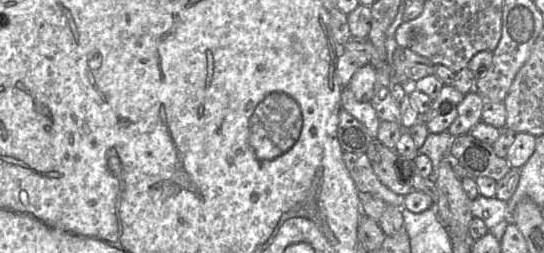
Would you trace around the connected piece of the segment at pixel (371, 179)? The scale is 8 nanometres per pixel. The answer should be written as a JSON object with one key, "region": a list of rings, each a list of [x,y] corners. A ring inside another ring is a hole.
{"region":[[[343,152],[343,160],[359,194],[372,194],[387,205],[403,207],[404,196],[394,193],[379,180],[365,153]]]}

